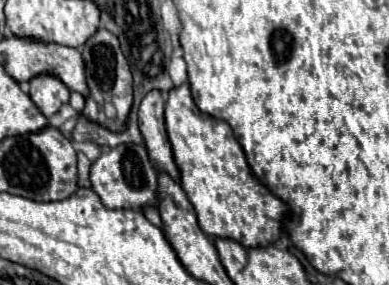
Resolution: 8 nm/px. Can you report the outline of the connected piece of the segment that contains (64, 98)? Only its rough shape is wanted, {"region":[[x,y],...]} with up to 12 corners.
{"region":[[39,74],[29,96],[45,116],[69,102],[69,88],[53,74]]}

